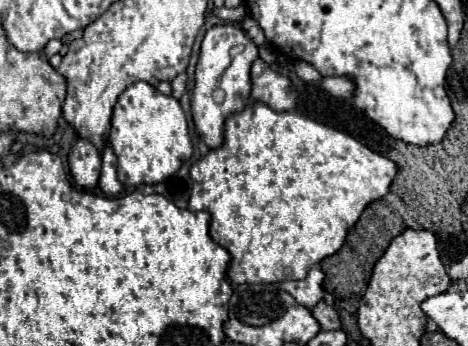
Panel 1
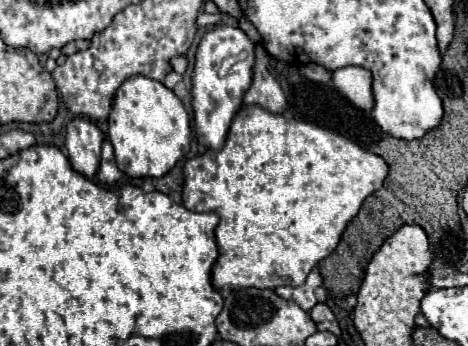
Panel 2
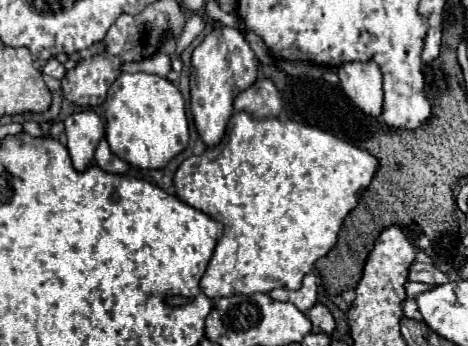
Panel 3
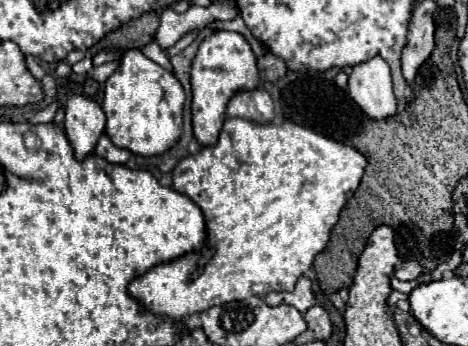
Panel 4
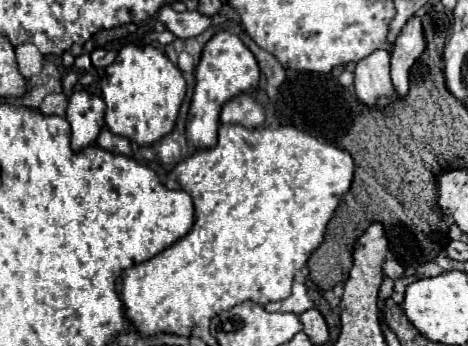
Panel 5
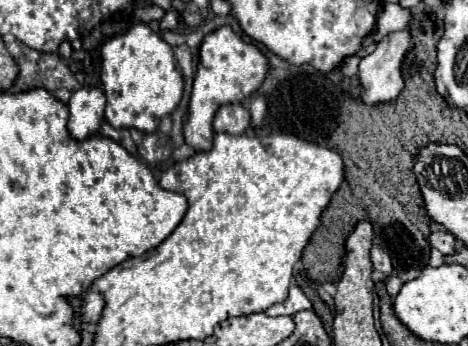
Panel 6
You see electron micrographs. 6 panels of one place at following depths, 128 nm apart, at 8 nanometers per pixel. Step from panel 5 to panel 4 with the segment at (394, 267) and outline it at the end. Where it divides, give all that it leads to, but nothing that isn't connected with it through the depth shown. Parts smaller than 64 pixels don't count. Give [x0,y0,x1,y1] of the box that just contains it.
[394,260,424,280]

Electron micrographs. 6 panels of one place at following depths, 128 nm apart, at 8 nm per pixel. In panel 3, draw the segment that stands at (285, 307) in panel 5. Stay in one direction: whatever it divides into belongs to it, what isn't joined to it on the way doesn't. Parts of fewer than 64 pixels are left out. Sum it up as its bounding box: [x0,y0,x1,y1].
[270,274,316,312]

